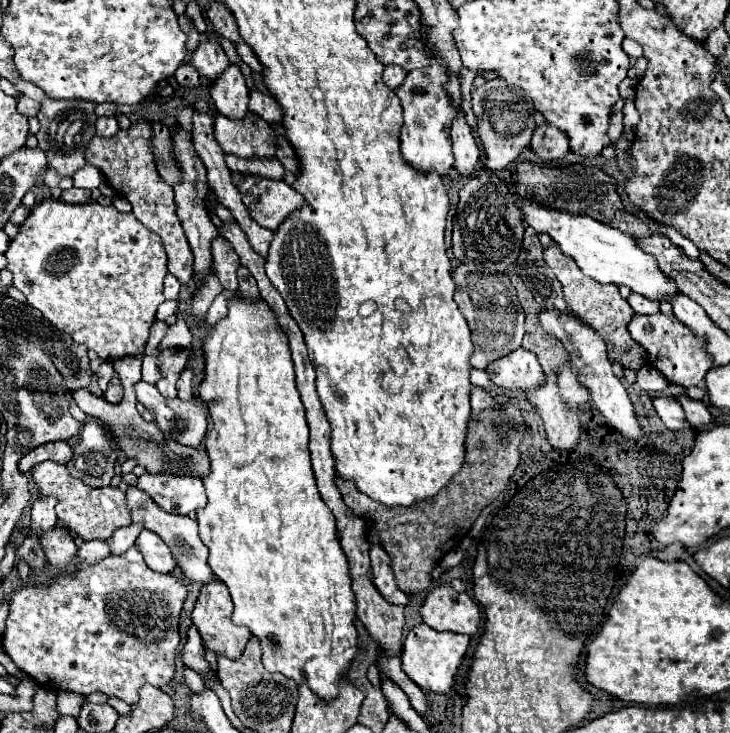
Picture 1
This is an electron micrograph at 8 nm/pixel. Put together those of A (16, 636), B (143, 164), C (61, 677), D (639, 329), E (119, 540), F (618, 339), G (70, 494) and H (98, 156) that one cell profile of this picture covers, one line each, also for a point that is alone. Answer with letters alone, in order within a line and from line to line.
A C
B H
D
E
F
G

